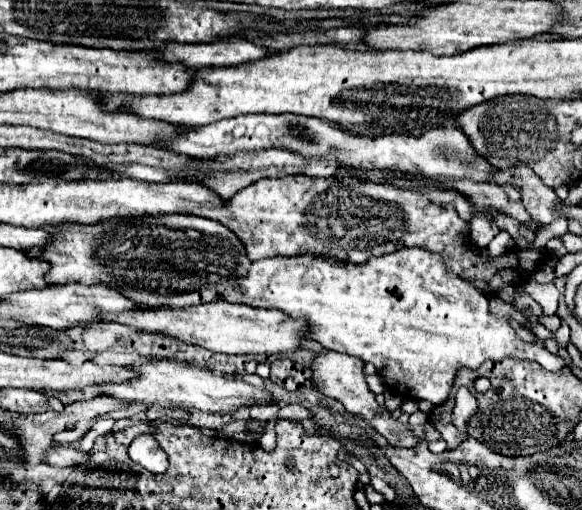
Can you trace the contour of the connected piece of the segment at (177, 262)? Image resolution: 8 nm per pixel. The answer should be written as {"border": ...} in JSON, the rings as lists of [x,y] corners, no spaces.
{"border":[[[163,214],[163,216],[141,216],[127,220],[107,220],[93,226],[67,224],[61,226],[55,238],[43,246],[43,250],[31,250],[31,256],[41,256],[51,264],[47,274],[49,284],[105,284],[117,288],[127,298],[145,306],[189,306],[199,302],[221,300],[221,290],[235,286],[243,274],[247,274],[251,260],[239,238],[227,230],[221,222],[191,216],[191,214]]]}

